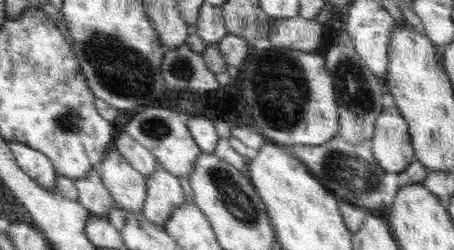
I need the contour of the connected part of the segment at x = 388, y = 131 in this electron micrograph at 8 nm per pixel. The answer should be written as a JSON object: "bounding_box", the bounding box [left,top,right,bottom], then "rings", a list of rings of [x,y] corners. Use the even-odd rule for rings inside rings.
{"bounding_box":[370,106,416,172],"rings":[[[396,106],[381,111],[370,140],[373,142],[372,154],[385,172],[404,172],[416,159],[407,121]]]}

